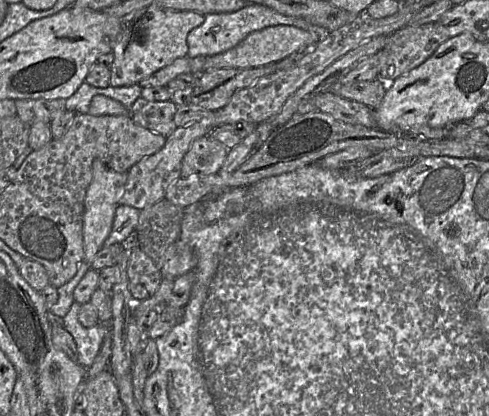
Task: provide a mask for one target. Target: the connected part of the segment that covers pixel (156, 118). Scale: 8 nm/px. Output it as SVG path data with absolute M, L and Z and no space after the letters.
M140 97L131 105L128 114L138 125L168 137L177 129L174 123L177 107L170 100L149 101Z

